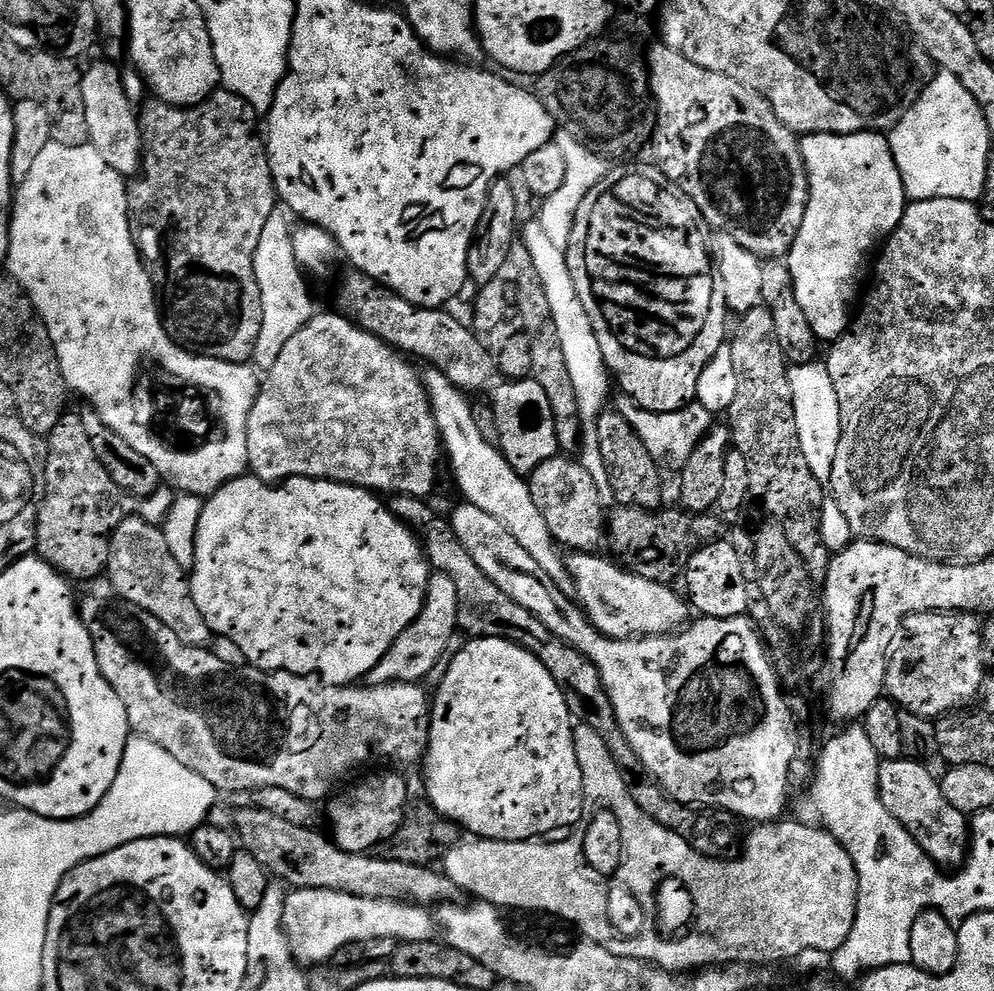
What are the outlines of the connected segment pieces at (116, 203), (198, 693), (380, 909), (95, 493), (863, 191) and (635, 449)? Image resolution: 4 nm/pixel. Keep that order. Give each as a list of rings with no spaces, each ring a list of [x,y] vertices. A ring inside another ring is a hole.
[[[53,142],[46,145],[38,154],[38,159],[35,160],[30,174],[26,174],[26,178],[14,192],[12,225],[8,235],[6,267],[8,267],[7,275],[11,279],[17,280],[23,286],[24,292],[36,308],[36,313],[40,315],[41,322],[46,326],[46,330],[50,334],[50,342],[54,342],[54,350],[58,358],[60,373],[67,382],[69,389],[75,395],[77,392],[82,399],[89,400],[92,403],[89,405],[102,418],[102,422],[106,422],[106,426],[110,426],[110,430],[122,434],[122,438],[126,438],[126,442],[130,442],[130,446],[134,450],[138,450],[138,454],[142,454],[142,458],[147,458],[148,461],[154,462],[154,466],[160,471],[161,477],[165,481],[172,480],[168,482],[170,482],[173,489],[189,496],[207,498],[212,493],[217,492],[226,482],[237,480],[239,476],[243,476],[249,471],[246,430],[250,422],[250,410],[254,406],[256,395],[260,393],[261,377],[251,363],[235,364],[234,362],[222,362],[214,358],[206,358],[205,356],[195,356],[193,352],[187,352],[184,348],[179,348],[168,337],[164,329],[162,313],[158,307],[158,293],[152,286],[152,280],[148,277],[148,269],[145,268],[143,260],[140,259],[140,252],[136,248],[136,239],[132,237],[132,231],[130,230],[130,222],[128,221],[128,184],[126,183],[126,178],[122,174],[118,174],[118,170],[114,170],[114,166],[109,166],[102,159],[102,154],[98,154],[98,150],[94,150],[92,144],[62,146]],[[136,356],[156,356],[156,360],[164,360],[164,364],[168,364],[168,368],[172,368],[172,372],[188,372],[188,381],[194,382],[194,386],[208,384],[208,388],[216,388],[216,392],[220,392],[220,396],[224,396],[224,416],[226,418],[226,438],[224,444],[212,444],[212,448],[204,448],[204,452],[200,452],[200,456],[164,456],[164,448],[160,448],[160,444],[140,444],[140,428],[136,428],[136,424],[132,424],[132,408],[128,408],[128,380],[132,380],[132,360],[136,360]]]
[[[88,596],[84,601],[82,599],[79,601],[78,611],[80,621],[84,623],[86,630],[90,630],[90,638],[94,642],[94,654],[98,658],[102,678],[106,678],[106,682],[110,682],[110,686],[114,686],[114,694],[118,694],[118,698],[122,698],[122,706],[126,706],[129,729],[137,736],[145,736],[150,742],[160,744],[162,750],[174,754],[174,758],[178,758],[178,762],[182,762],[182,766],[194,770],[194,774],[202,774],[202,778],[206,778],[206,782],[210,782],[210,786],[214,786],[217,793],[245,792],[245,794],[251,794],[258,788],[279,786],[281,790],[290,790],[290,794],[298,794],[303,800],[324,802],[345,783],[343,780],[347,778],[348,772],[370,763],[375,756],[380,760],[389,760],[392,763],[389,765],[392,766],[400,766],[396,764],[419,765],[424,759],[425,752],[428,751],[432,709],[429,693],[424,693],[420,684],[341,686],[325,684],[316,676],[295,676],[289,672],[260,672],[251,666],[231,668],[226,666],[226,662],[220,661],[207,647],[186,646],[186,642],[182,642],[182,638],[178,638],[178,634],[174,634],[174,630],[170,630],[170,626],[158,622],[158,618],[154,618],[146,610],[128,604],[119,598],[111,599],[99,600],[96,596]]]
[[[309,888],[293,889],[285,895],[283,926],[292,956],[308,968],[331,961],[350,942],[377,938],[394,938],[399,943],[422,942],[433,940],[438,934],[435,915],[423,905]]]
[[[72,410],[65,411],[56,429],[47,437],[46,459],[48,465],[44,471],[44,500],[40,504],[40,513],[36,519],[35,555],[72,582],[92,580],[95,576],[103,577],[110,558],[112,531],[124,519],[126,508],[120,505],[120,488],[114,478],[110,478],[106,466],[102,466],[98,454],[94,454],[90,434],[86,434],[83,415],[75,416]]]
[[[883,132],[814,134],[800,140],[800,149],[808,171],[808,205],[806,218],[802,218],[802,230],[798,230],[798,238],[787,254],[786,263],[790,278],[794,278],[798,302],[806,318],[810,318],[810,326],[814,326],[817,341],[835,342],[850,327],[848,311],[860,288],[860,271],[868,255],[872,251],[875,253],[891,236],[898,222],[902,222],[906,207],[902,174],[898,162],[894,162],[888,136]]]
[[[605,410],[596,419],[596,437],[602,462],[606,466],[608,481],[616,495],[615,503],[634,508],[659,509],[660,499],[664,496],[664,488],[660,485],[661,465],[651,456],[649,450],[646,450],[633,426],[630,426],[619,412]]]

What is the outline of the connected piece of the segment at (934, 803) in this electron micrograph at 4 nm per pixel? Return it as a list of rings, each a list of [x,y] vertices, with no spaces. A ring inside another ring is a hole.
[[[901,758],[885,760],[878,770],[878,790],[882,806],[922,846],[931,860],[941,869],[956,870],[965,863],[970,847],[970,820],[965,813],[954,810],[940,789],[940,781],[928,769],[927,763]]]

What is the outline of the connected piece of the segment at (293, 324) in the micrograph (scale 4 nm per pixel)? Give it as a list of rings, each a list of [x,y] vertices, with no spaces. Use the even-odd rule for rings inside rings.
[[[277,210],[270,214],[270,219],[262,230],[262,238],[258,238],[258,250],[254,258],[254,274],[258,278],[258,290],[262,294],[262,330],[258,334],[258,342],[254,346],[252,360],[255,367],[267,370],[278,362],[286,342],[312,321],[312,296],[304,282],[302,266],[297,263],[292,246],[294,224],[291,224],[289,213]]]

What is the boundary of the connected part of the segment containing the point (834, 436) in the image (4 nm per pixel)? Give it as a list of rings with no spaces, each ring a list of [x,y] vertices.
[[[813,362],[789,367],[788,381],[792,391],[792,409],[798,426],[798,438],[802,454],[806,454],[806,466],[810,466],[810,470],[817,474],[831,473],[834,454],[838,454],[840,441],[840,407],[827,363]]]

